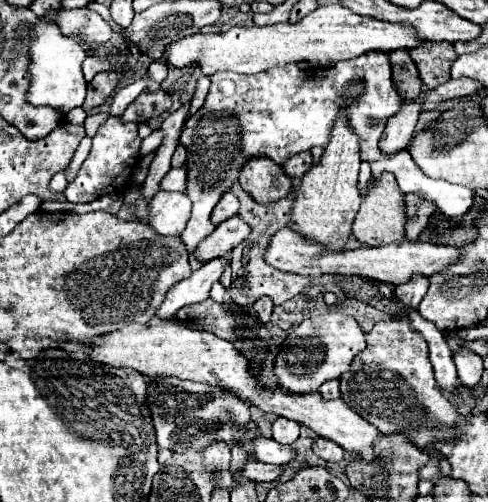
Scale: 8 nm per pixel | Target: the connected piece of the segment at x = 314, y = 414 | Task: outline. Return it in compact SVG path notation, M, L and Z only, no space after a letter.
M155 319L151 325L129 323L115 333L107 333L93 341L89 357L97 359L99 363L111 367L129 367L147 377L177 377L195 383L207 383L231 391L241 401L259 407L265 413L275 413L279 417L293 419L303 423L305 427L313 429L319 437L329 439L341 445L349 453L359 453L363 459L373 459L373 443L379 439L379 431L359 417L351 407L343 403L343 399L327 401L321 399L321 393L315 391L313 395L289 395L289 391L275 391L265 389L255 375L251 375L249 359L225 339L215 337L207 331L195 331L185 327L181 321L161 321Z

